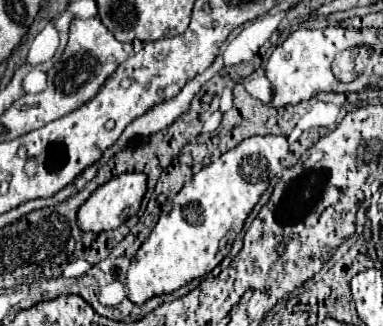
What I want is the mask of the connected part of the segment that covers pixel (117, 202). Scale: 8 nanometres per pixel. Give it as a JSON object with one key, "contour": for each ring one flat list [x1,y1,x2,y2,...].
{"contour":[[120,174,106,184,98,186,90,198,80,206,76,220,80,230,84,232,106,232,114,230,120,224,124,224,128,218,132,218,140,210,140,202,146,192,146,176,144,174]]}

